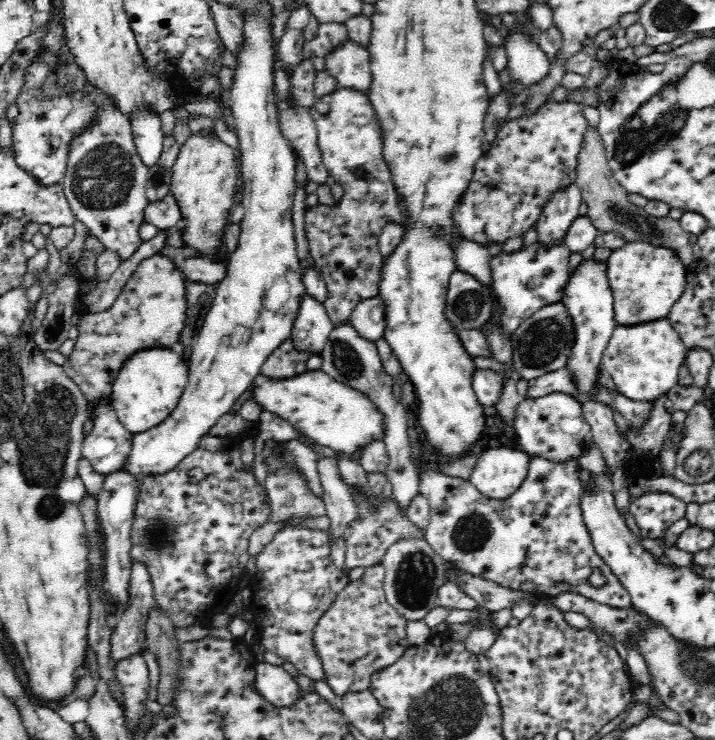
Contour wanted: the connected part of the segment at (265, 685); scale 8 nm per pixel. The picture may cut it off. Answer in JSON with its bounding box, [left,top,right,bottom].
[254,662,299,706]

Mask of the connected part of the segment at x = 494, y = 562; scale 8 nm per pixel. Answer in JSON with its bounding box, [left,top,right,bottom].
[417,453,631,609]

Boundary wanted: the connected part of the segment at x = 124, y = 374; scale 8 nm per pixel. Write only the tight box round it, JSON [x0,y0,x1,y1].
[111,345,188,434]

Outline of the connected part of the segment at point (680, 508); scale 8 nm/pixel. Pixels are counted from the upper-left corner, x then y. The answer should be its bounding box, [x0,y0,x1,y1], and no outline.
[628,492,686,540]

